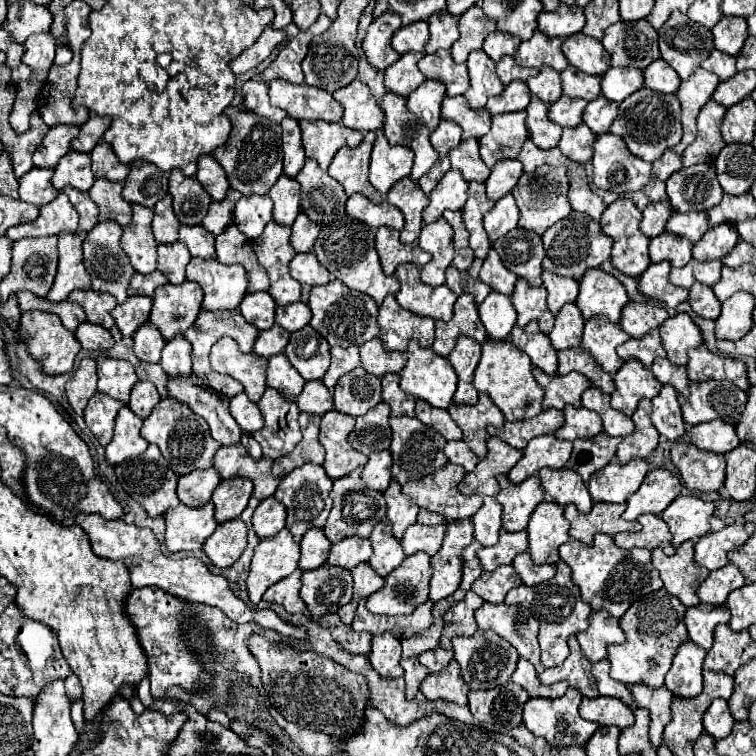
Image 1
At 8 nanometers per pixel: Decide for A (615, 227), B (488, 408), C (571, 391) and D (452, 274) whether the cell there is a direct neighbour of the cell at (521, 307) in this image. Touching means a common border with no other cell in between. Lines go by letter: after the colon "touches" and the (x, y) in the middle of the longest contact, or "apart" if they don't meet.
A: apart
B: apart
C: apart
D: apart

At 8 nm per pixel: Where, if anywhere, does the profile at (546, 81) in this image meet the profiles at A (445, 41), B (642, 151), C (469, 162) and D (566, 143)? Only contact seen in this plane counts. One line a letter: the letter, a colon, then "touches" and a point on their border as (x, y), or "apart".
A: apart
B: apart
C: apart
D: apart

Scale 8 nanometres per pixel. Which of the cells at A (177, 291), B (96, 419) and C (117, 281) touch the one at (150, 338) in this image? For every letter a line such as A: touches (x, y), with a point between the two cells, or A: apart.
A: touches (158, 330)
B: apart
C: apart

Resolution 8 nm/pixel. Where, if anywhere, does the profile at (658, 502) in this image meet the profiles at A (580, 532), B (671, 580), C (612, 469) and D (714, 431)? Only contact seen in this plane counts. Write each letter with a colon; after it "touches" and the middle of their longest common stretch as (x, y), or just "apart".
A: touches (624, 518)
B: apart
C: touches (639, 486)
D: apart

